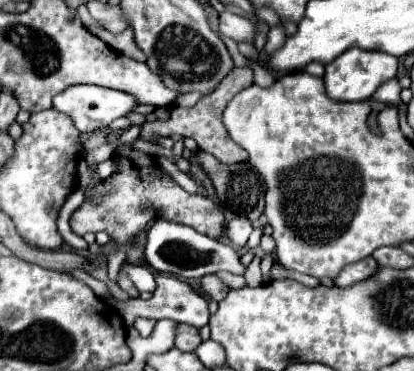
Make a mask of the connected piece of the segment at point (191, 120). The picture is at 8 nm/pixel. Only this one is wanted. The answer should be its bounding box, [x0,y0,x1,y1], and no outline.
[139,65,253,163]

